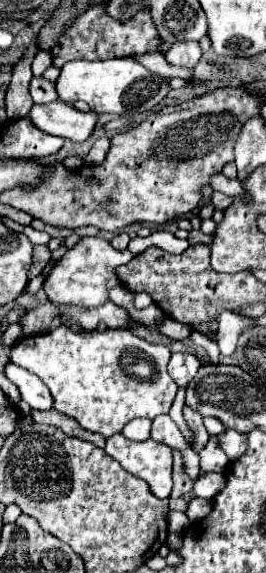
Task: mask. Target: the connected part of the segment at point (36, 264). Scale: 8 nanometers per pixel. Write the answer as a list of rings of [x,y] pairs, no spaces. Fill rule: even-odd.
[[[34,246],[32,268],[30,268],[30,274],[28,274],[28,276],[30,276],[30,278],[38,276],[48,262],[50,262],[50,250],[48,250],[48,246]]]

